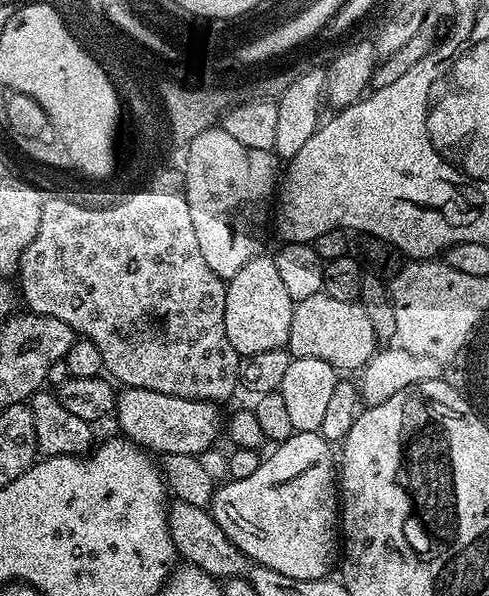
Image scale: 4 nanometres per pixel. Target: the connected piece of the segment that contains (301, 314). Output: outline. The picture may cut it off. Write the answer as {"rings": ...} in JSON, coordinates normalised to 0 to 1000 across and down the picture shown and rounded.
{"rings":[[[650,490],[640,493],[640,500],[624,500],[605,508],[599,520],[599,542],[591,547],[585,586],[601,601],[656,601],[656,607],[673,607],[673,614],[681,614],[695,628],[726,628],[736,617],[748,614],[755,601],[769,591],[771,572],[763,547],[757,545],[755,532],[746,529],[740,510],[722,503],[697,507],[691,500],[673,500],[673,493]]]}

